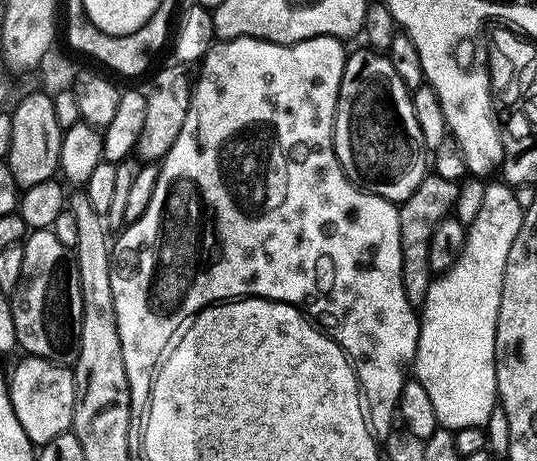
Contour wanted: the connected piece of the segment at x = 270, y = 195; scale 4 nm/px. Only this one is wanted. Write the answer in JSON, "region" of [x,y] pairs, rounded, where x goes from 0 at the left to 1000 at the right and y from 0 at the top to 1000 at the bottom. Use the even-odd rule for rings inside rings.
{"region":[[[449,78],[438,87],[400,93],[374,132],[376,158],[369,165],[369,184],[363,180],[358,191],[350,256],[315,334],[300,349],[302,375],[291,382],[281,436],[261,473],[236,484],[222,508],[220,523],[214,518],[209,529],[209,642],[216,655],[216,703],[231,759],[231,803],[238,809],[244,913],[270,915],[276,907],[279,842],[287,835],[289,813],[320,740],[348,696],[395,659],[479,646],[520,651],[562,670],[590,709],[637,753],[637,761],[650,772],[659,805],[667,809],[667,839],[674,846],[678,876],[685,887],[689,935],[706,959],[717,959],[728,946],[736,926],[734,911],[737,920],[741,866],[760,822],[756,798],[760,807],[769,792],[771,772],[778,766],[782,685],[773,662],[765,659],[749,610],[743,445],[736,436],[702,425],[696,416],[676,412],[646,386],[644,371],[637,367],[622,332],[622,241],[648,119],[648,104],[637,95],[642,93],[628,78],[590,78],[542,98],[508,95],[497,87]]]}

